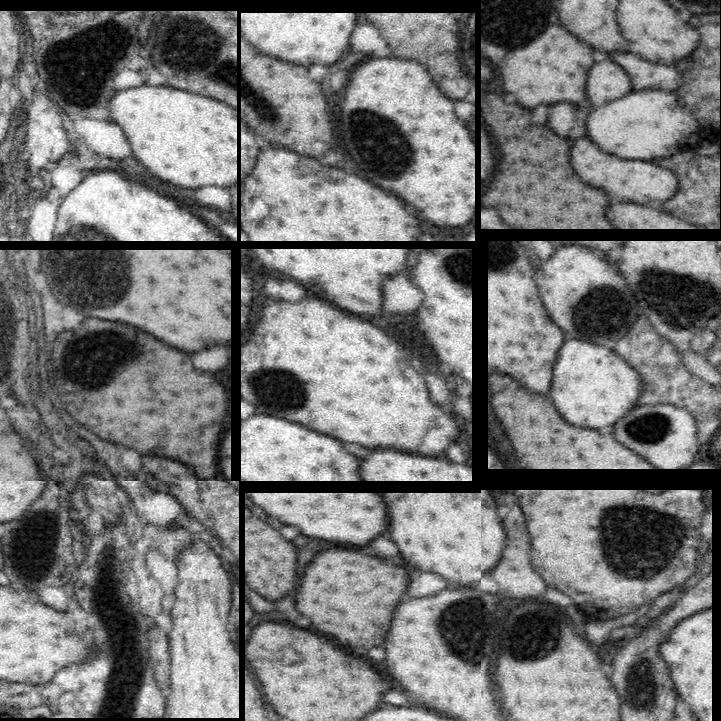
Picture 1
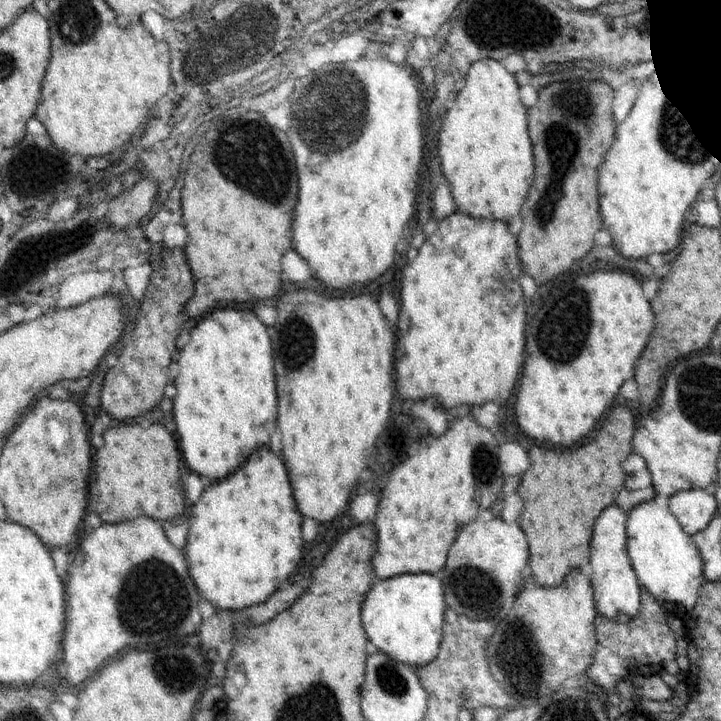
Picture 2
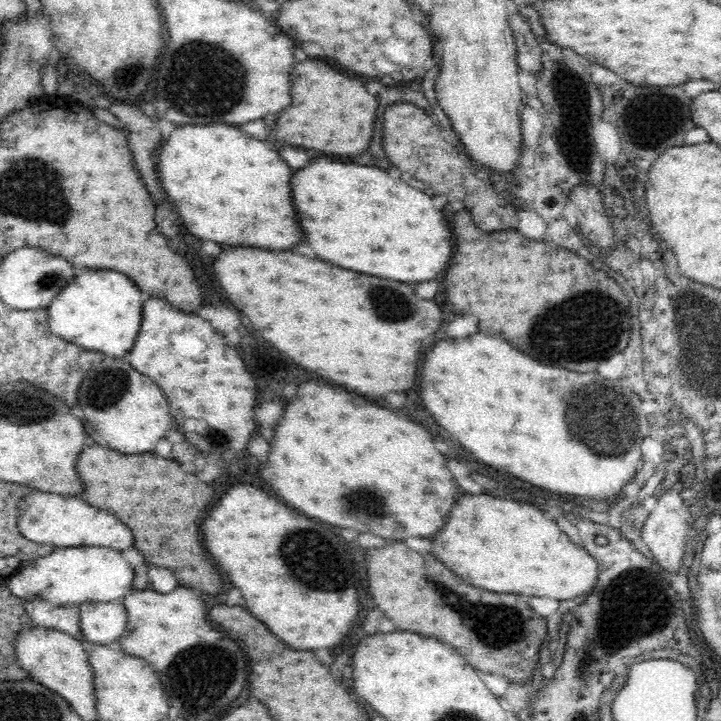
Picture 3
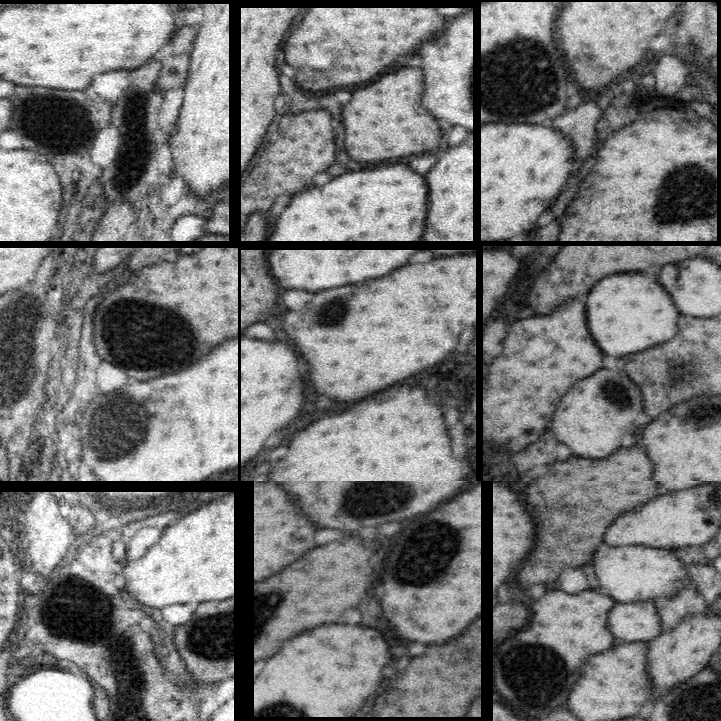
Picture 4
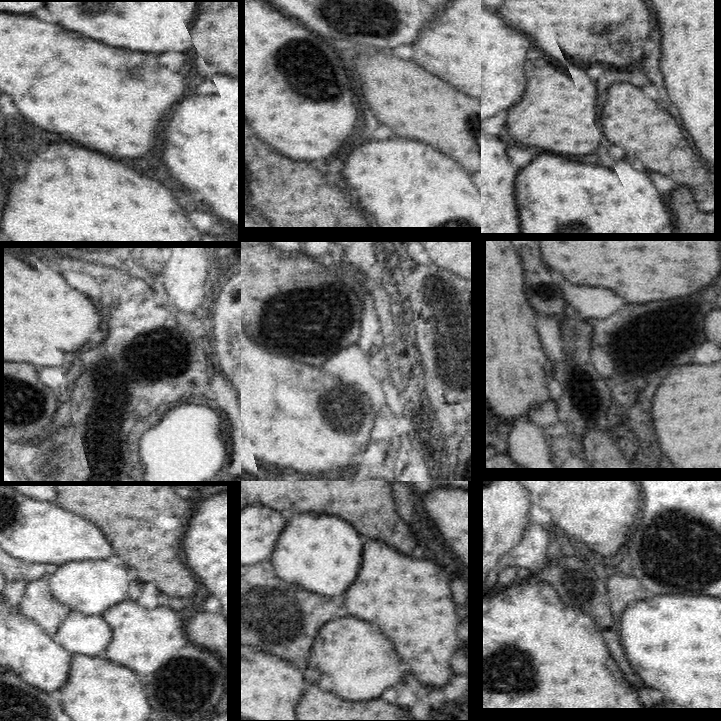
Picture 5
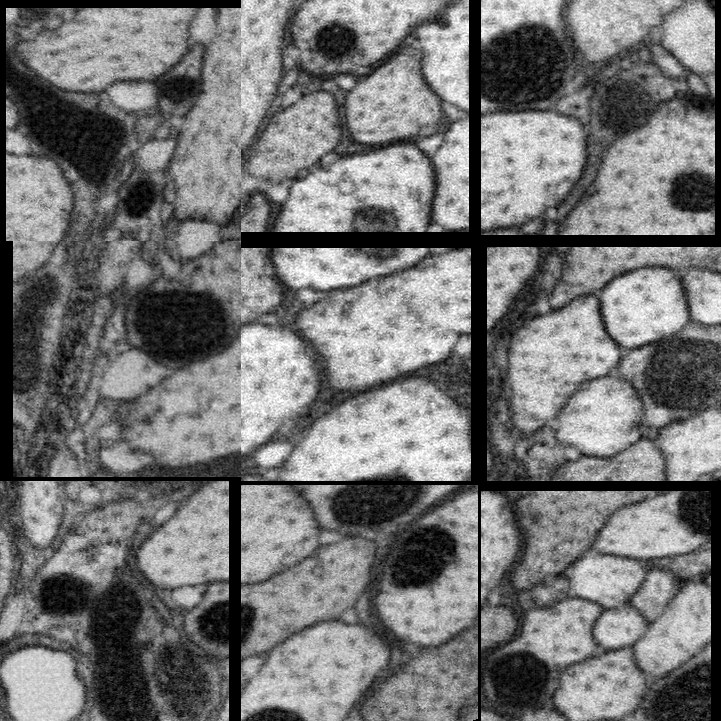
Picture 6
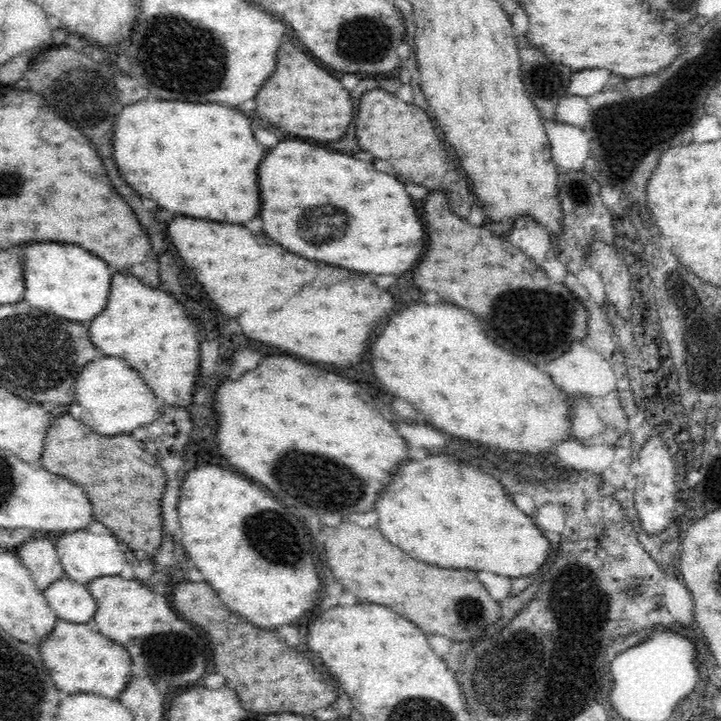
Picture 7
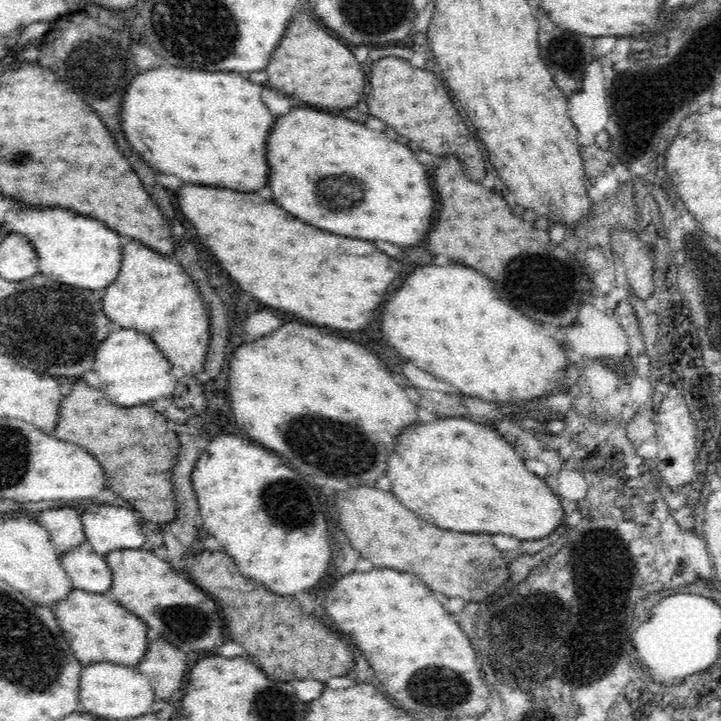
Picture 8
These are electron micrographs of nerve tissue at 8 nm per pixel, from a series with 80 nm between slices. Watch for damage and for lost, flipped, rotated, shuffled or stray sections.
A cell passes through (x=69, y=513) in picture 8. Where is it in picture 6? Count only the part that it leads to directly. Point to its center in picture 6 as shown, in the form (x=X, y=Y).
(x=658, y=586)

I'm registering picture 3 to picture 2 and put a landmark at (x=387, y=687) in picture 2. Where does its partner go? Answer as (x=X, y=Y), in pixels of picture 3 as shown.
(x=45, y=273)

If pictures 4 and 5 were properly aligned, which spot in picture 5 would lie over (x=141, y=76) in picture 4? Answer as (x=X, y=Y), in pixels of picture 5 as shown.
(x=570, y=289)

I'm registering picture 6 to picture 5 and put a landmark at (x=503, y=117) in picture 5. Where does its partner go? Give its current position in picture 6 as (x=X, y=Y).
(x=442, y=107)

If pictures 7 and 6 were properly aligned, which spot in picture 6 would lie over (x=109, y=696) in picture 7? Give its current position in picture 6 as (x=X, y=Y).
(x=583, y=720)

